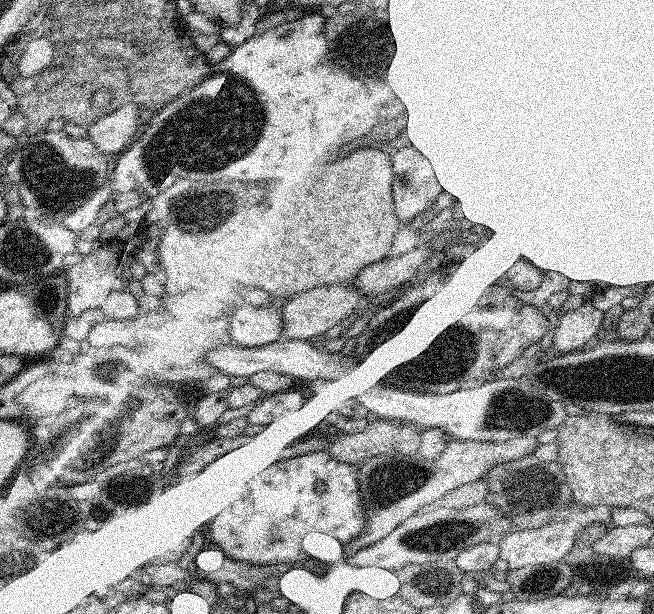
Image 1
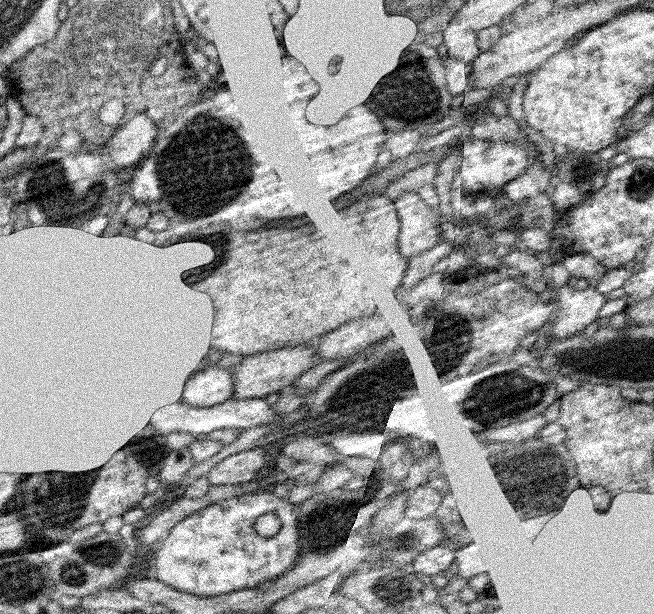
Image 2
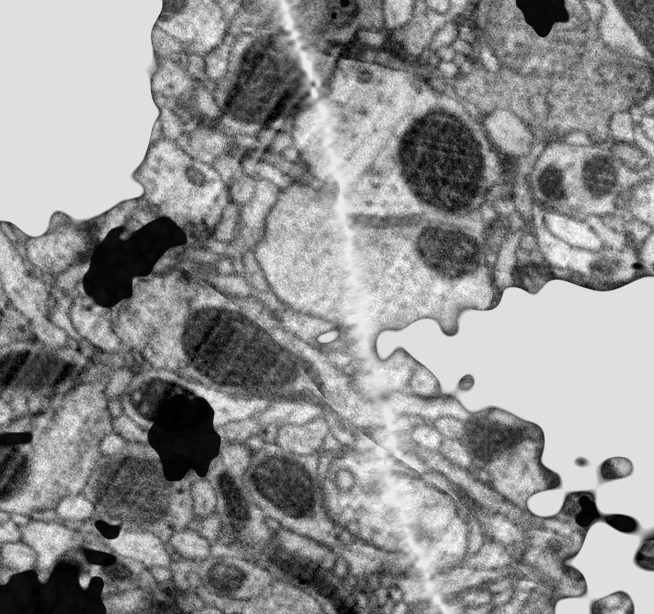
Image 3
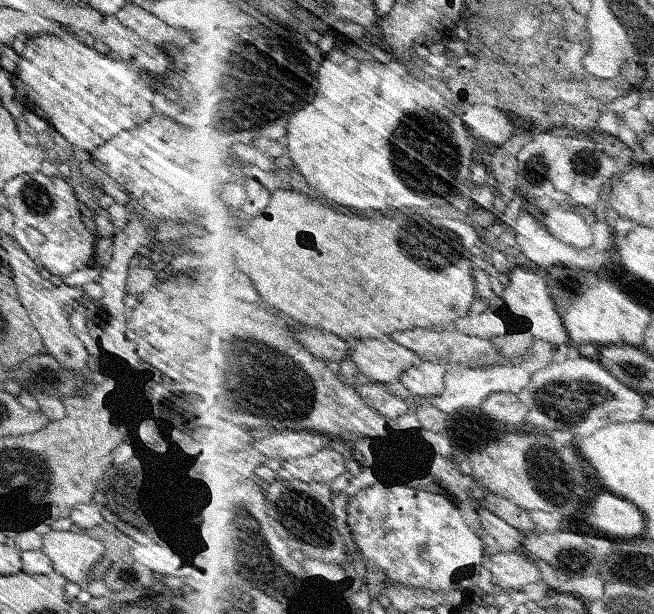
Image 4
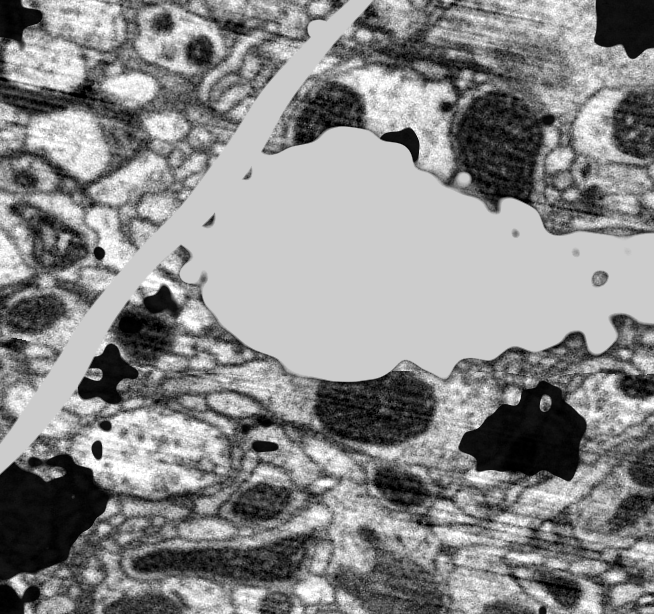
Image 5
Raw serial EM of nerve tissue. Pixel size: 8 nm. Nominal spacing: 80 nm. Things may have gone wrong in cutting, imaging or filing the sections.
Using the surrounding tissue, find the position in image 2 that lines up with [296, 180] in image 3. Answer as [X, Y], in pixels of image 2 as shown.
[374, 186]

